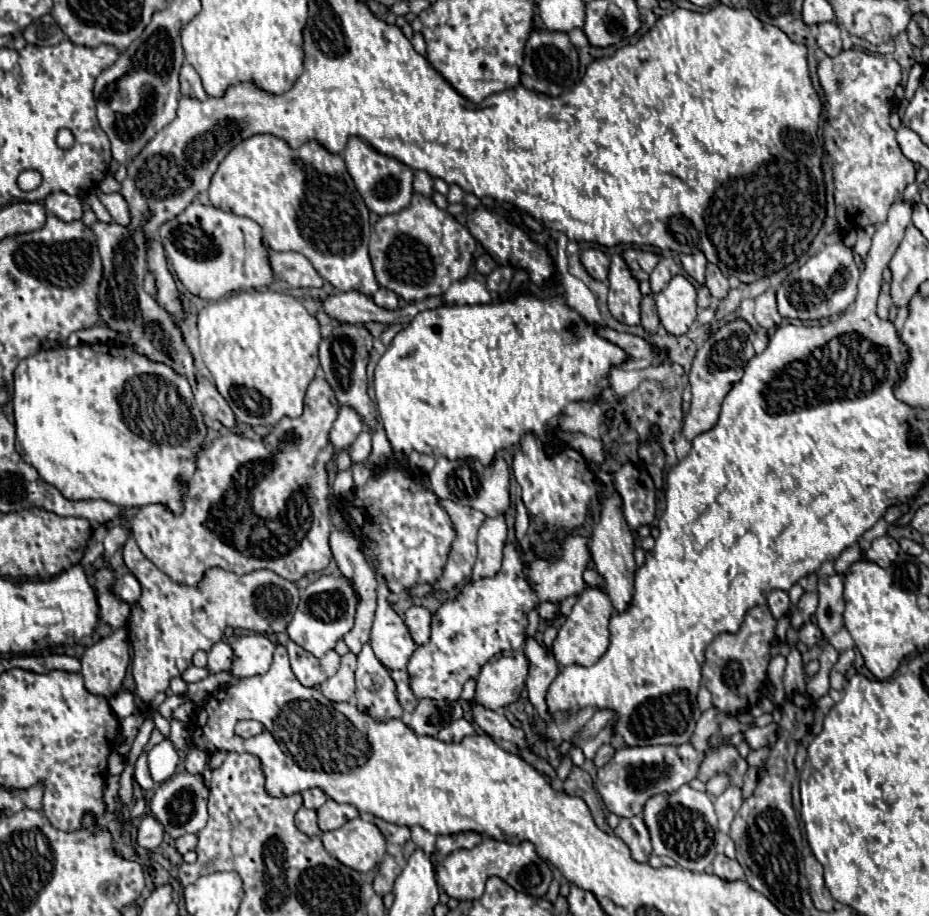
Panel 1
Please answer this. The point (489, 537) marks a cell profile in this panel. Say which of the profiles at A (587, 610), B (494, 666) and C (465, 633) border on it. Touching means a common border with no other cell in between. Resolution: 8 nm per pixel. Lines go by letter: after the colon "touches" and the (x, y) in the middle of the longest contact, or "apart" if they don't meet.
A: apart
B: apart
C: touches (495, 573)

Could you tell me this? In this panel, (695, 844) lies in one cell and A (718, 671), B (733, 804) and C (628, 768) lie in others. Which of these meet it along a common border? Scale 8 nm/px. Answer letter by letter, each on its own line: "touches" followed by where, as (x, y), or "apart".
A: apart
B: touches (716, 815)
C: touches (662, 793)

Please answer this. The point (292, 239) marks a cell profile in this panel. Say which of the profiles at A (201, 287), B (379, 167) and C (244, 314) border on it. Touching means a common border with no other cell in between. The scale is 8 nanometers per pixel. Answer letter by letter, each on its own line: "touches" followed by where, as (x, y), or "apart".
A: touches (243, 216)
B: touches (354, 183)
C: apart

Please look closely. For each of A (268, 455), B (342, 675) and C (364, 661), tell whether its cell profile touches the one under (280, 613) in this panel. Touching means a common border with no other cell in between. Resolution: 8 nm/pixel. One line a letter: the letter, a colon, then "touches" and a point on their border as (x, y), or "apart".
A: touches (206, 570)
B: apart
C: apart

